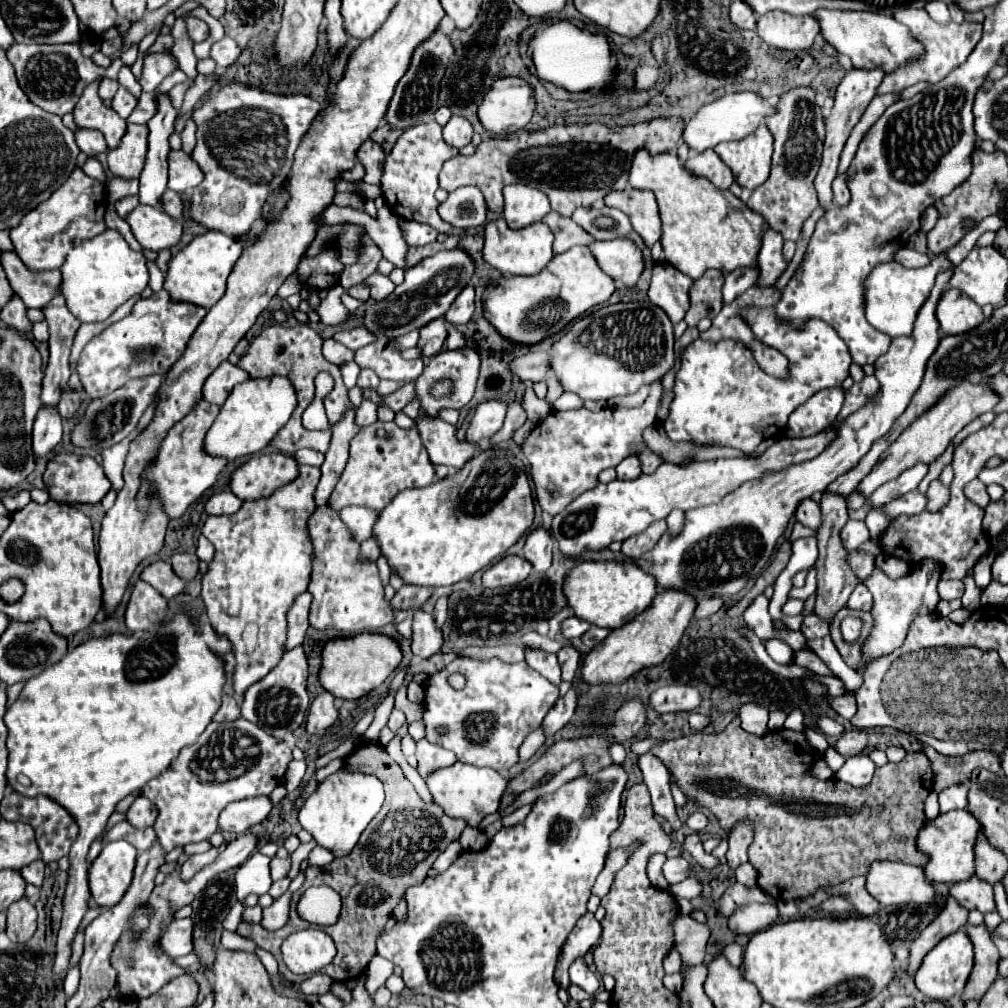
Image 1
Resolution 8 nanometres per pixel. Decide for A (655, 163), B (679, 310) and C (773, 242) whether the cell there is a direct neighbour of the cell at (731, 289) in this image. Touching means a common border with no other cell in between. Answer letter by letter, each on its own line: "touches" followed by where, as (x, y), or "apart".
A: touches (742, 267)
B: apart
C: touches (757, 276)

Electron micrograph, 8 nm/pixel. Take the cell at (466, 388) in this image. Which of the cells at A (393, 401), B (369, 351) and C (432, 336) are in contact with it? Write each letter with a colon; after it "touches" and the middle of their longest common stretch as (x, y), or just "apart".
A: touches (414, 389)
B: touches (422, 370)
C: touches (433, 355)

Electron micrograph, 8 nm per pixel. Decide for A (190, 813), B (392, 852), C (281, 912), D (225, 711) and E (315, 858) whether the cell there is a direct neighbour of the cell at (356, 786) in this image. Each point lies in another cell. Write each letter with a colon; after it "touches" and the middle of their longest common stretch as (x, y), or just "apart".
A: apart
B: touches (360, 835)
C: apart
D: apart
E: touches (326, 850)

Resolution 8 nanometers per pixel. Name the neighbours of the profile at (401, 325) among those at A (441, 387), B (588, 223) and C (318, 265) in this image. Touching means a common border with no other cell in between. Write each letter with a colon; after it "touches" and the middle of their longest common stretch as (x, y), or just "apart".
A: apart
B: apart
C: apart

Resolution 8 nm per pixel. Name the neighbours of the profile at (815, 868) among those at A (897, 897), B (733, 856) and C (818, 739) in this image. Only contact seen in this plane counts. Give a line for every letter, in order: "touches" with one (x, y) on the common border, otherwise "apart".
A: touches (894, 861)
B: touches (752, 837)
C: touches (809, 742)

